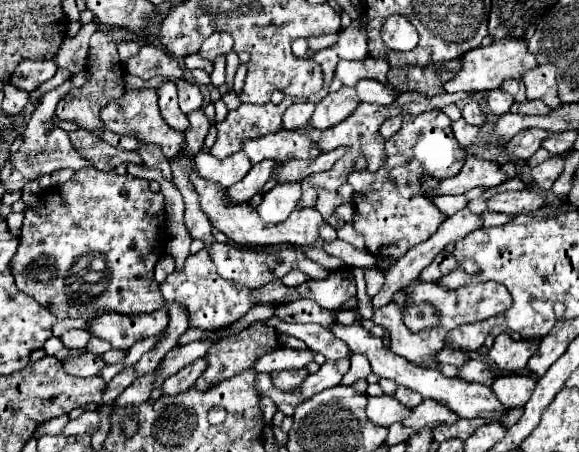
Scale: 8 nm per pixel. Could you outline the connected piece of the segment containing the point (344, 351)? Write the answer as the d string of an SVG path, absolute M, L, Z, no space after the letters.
M275 316L265 320L265 324L275 328L277 332L285 332L285 334L291 334L291 336L303 340L307 344L307 348L323 354L327 360L341 360L343 356L349 354L347 344L343 344L343 340L335 338L329 328L323 328L319 324L283 324L283 320L279 320Z

